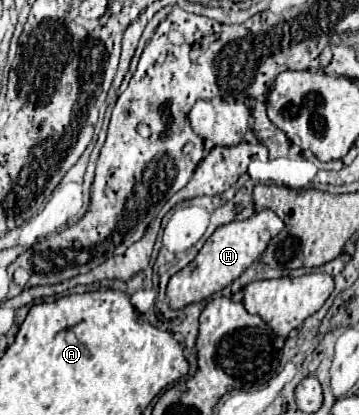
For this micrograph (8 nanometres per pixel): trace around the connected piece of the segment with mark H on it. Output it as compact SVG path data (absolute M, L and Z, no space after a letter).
M273 210L255 212L247 220L235 220L219 226L203 244L193 262L171 276L167 284L167 302L173 310L185 308L187 304L207 300L211 294L221 292L233 280L237 280L267 248L269 240L283 230L283 220Z

